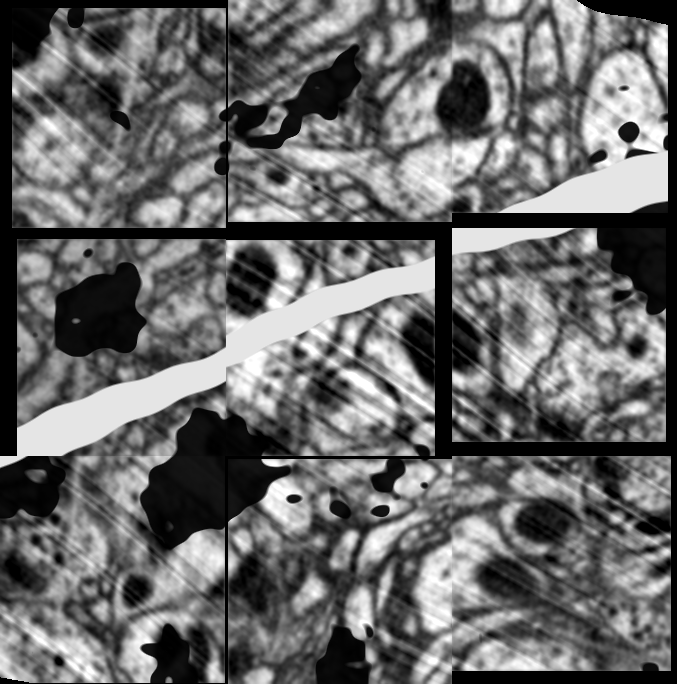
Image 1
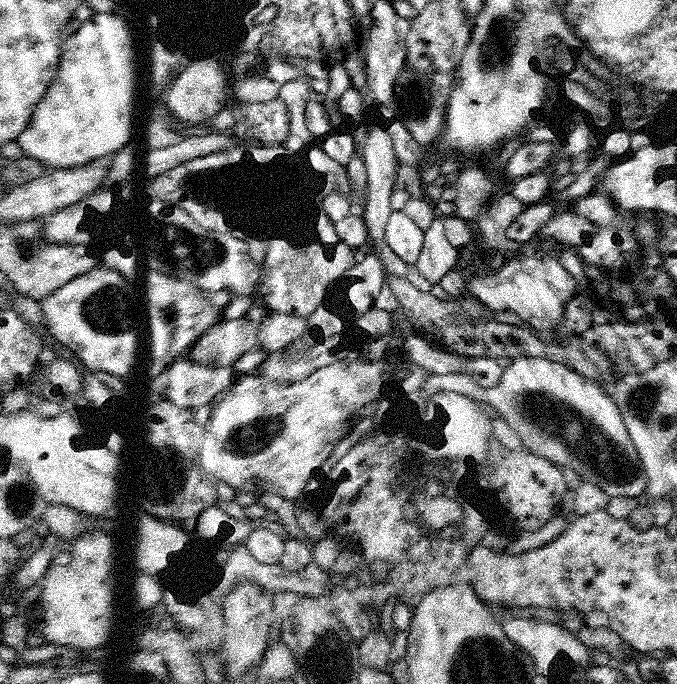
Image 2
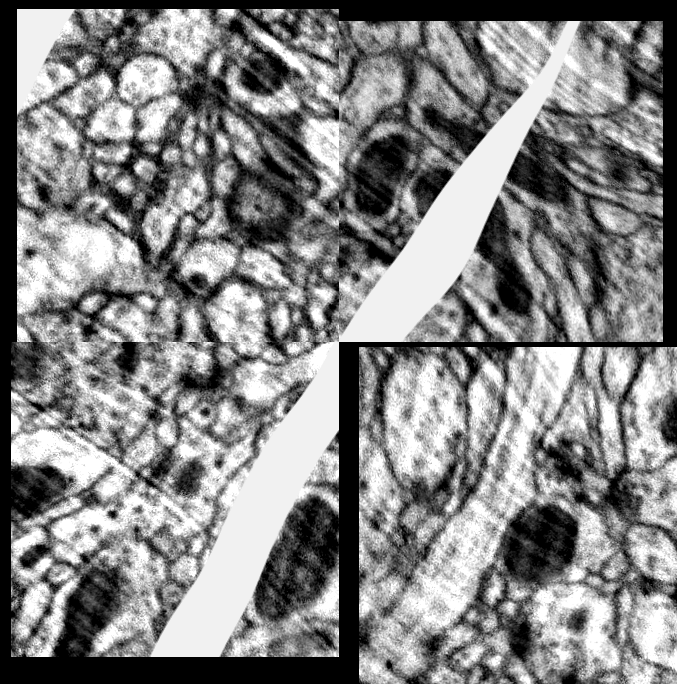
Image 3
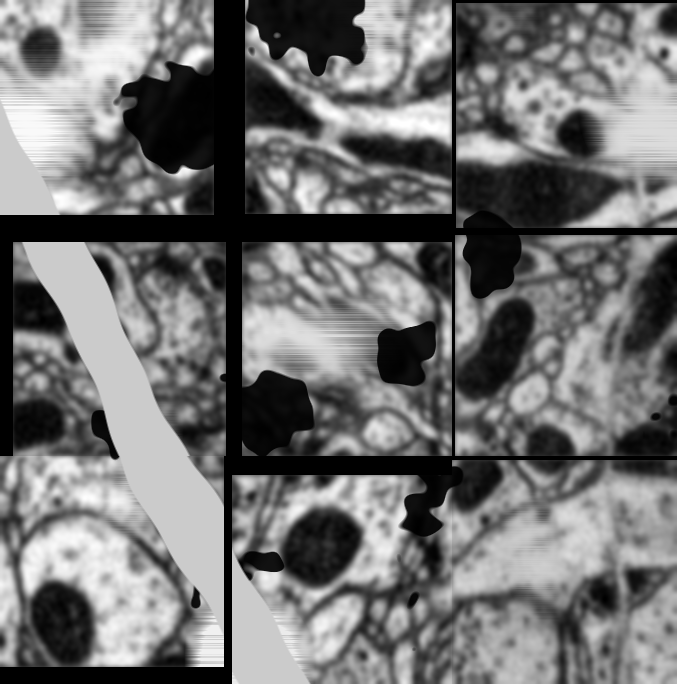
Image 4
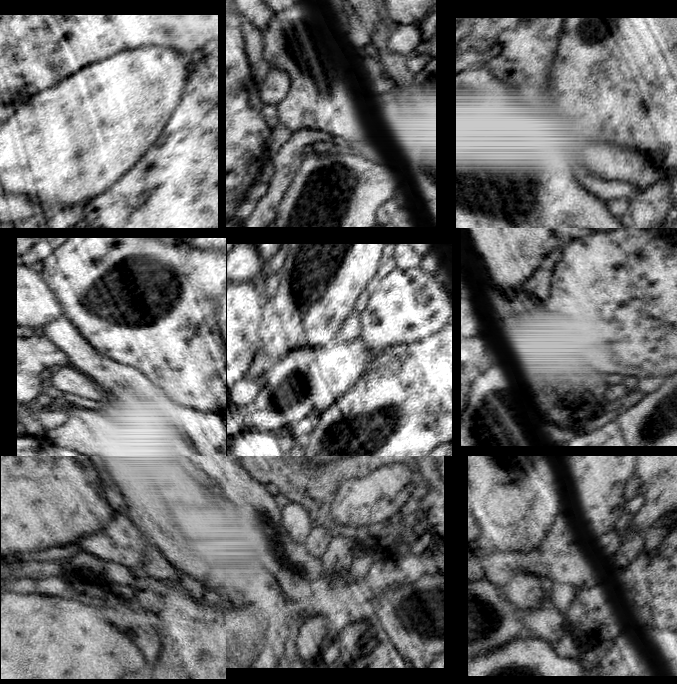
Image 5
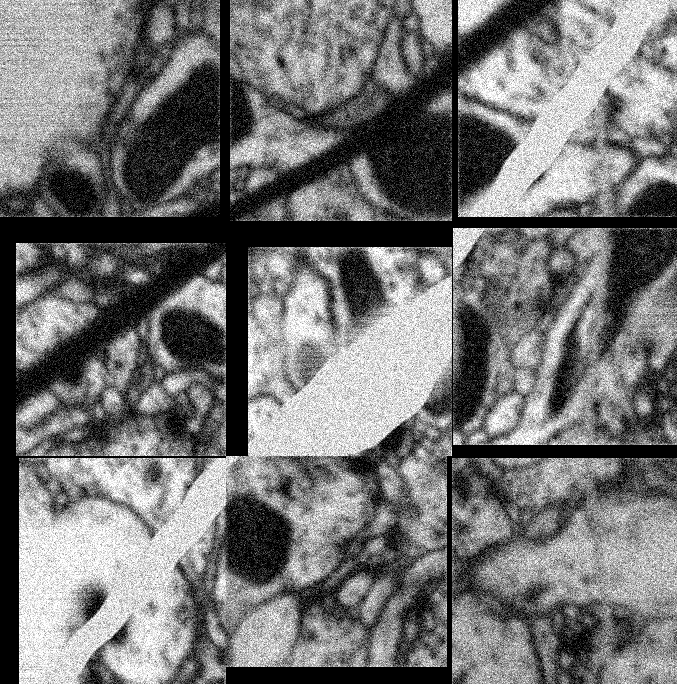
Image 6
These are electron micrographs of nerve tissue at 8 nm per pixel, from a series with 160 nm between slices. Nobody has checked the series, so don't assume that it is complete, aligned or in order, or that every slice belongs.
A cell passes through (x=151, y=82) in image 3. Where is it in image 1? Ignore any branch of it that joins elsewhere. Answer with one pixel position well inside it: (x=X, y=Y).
(x=411, y=479)

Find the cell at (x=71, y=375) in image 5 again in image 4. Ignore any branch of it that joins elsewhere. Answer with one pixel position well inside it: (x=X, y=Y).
(x=398, y=622)

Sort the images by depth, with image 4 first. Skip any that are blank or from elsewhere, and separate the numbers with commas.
4, 6, 5, 1, 2, 3

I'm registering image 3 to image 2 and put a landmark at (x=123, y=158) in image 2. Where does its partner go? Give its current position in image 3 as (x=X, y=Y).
(x=469, y=96)

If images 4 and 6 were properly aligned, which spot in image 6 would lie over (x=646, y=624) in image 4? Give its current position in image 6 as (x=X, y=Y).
(x=630, y=669)

